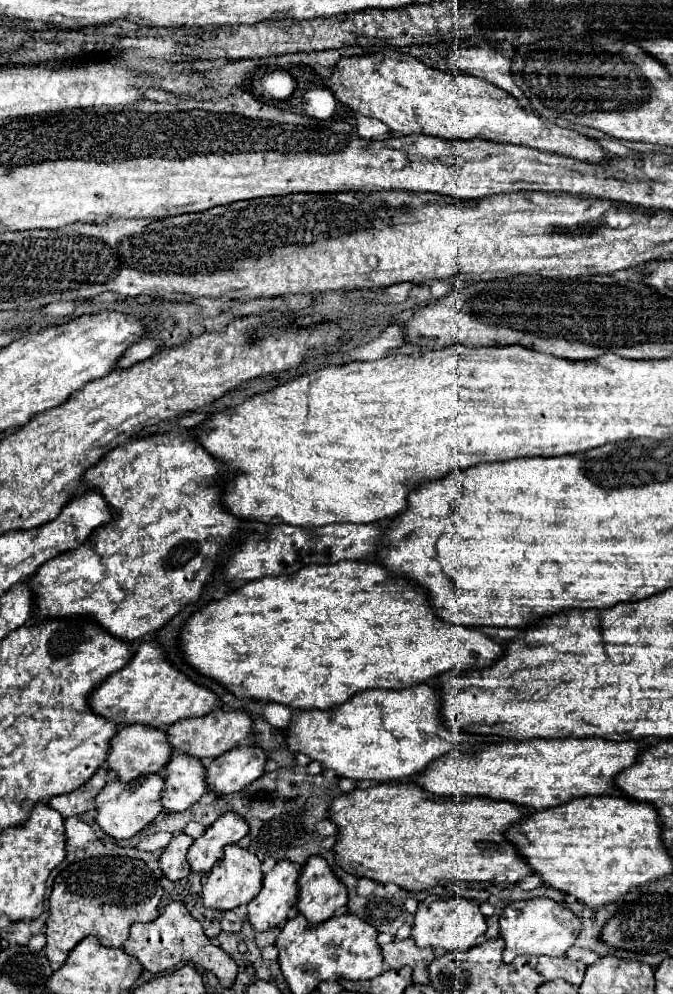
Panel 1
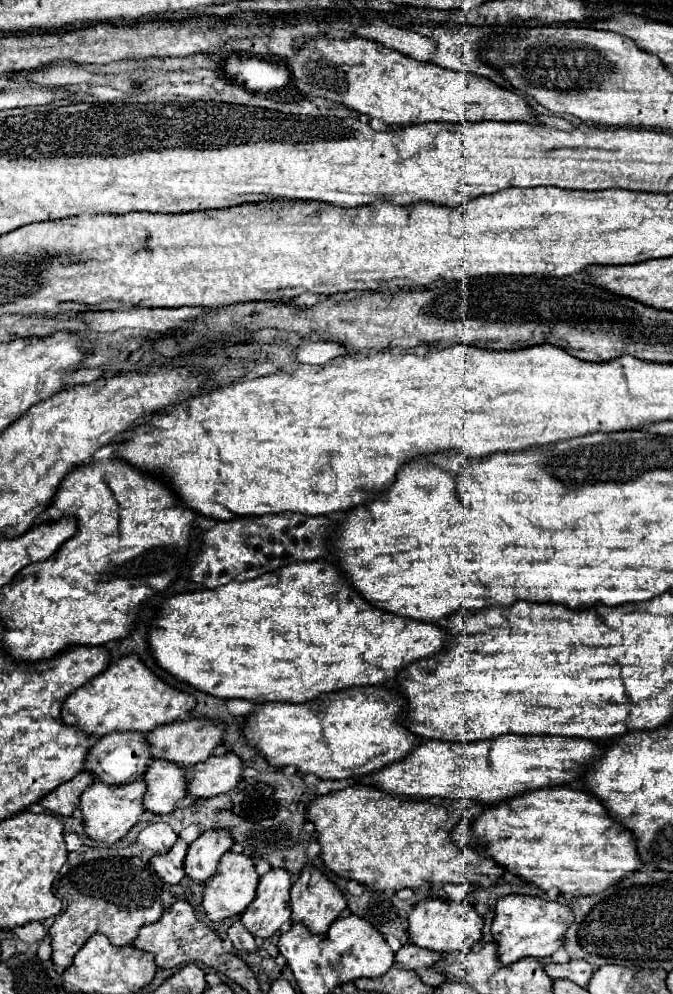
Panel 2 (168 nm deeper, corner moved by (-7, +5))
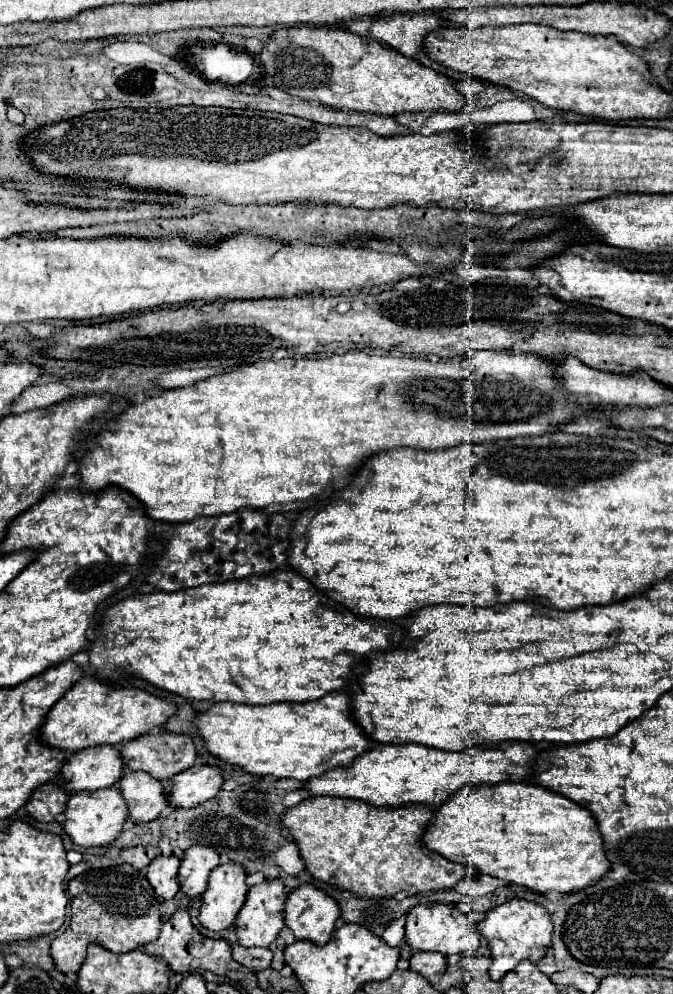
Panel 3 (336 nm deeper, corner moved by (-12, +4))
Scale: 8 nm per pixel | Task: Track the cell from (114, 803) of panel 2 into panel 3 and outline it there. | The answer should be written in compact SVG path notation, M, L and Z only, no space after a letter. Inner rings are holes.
M108 787L108 789L96 789L96 791L86 791L86 793L74 793L66 805L66 821L64 821L64 831L70 835L70 839L76 845L82 847L106 847L114 843L128 819L128 805L118 791L118 787Z

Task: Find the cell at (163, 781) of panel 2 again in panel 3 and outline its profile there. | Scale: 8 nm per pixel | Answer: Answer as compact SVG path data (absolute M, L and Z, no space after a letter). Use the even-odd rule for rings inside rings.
M128 771L116 783L116 787L126 797L130 819L138 823L148 823L158 819L160 813L168 807L164 783L150 777L146 771Z

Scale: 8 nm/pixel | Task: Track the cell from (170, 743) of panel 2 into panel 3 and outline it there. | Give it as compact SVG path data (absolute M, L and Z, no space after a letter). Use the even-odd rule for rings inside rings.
M152 731L152 733L146 733L142 737L136 737L134 741L124 743L120 747L120 753L122 753L128 769L132 769L132 771L146 771L152 777L158 777L160 781L166 781L166 779L174 777L176 773L192 767L196 757L198 757L194 739L190 735L170 733L170 731Z

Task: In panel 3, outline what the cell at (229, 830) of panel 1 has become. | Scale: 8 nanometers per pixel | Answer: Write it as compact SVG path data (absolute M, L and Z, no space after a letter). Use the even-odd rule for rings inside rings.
M194 845L186 849L178 871L180 889L190 897L202 895L206 891L212 869L218 865L220 865L220 855L216 849L210 849L206 845Z

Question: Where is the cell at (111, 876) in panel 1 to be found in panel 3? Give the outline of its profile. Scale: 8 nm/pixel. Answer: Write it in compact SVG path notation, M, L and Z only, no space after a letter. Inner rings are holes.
M116 865L106 869L90 869L68 883L72 897L72 919L62 935L52 941L52 959L62 973L78 973L86 957L86 947L98 943L112 953L134 951L160 935L162 919L158 897L146 875L132 865Z

